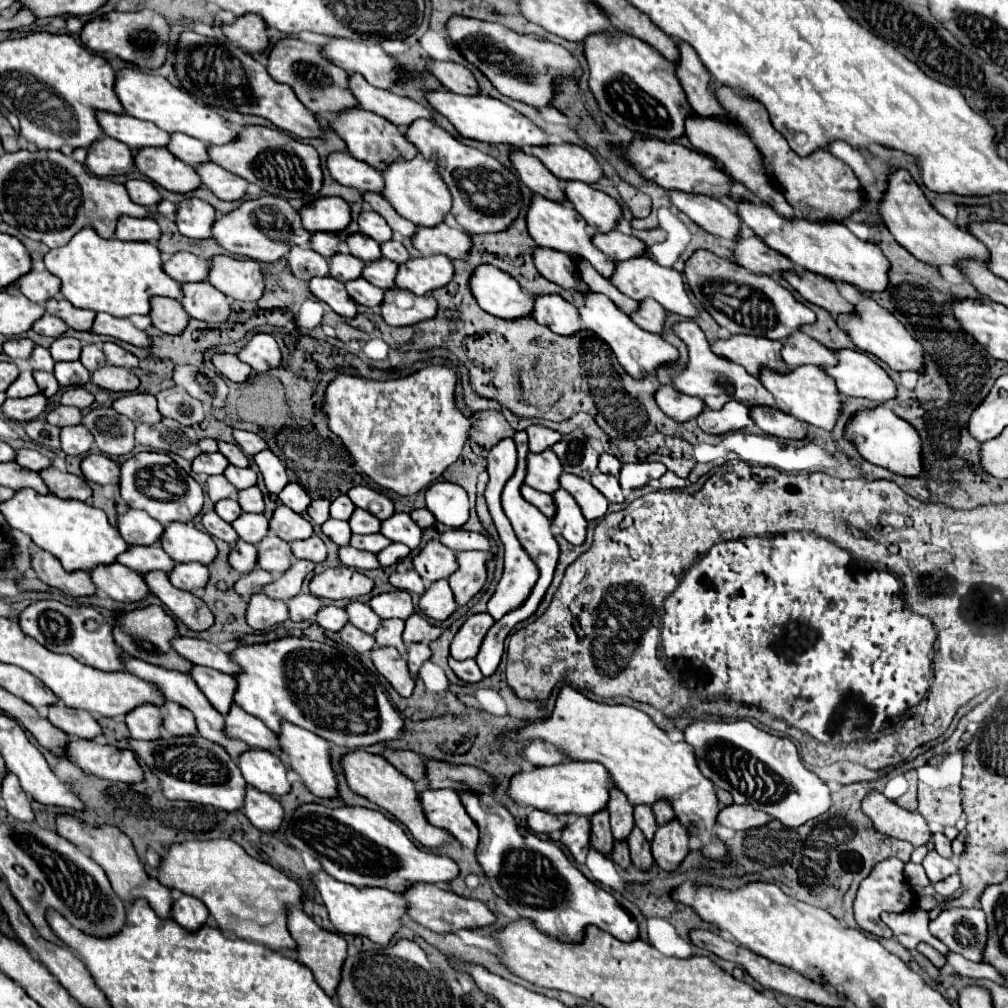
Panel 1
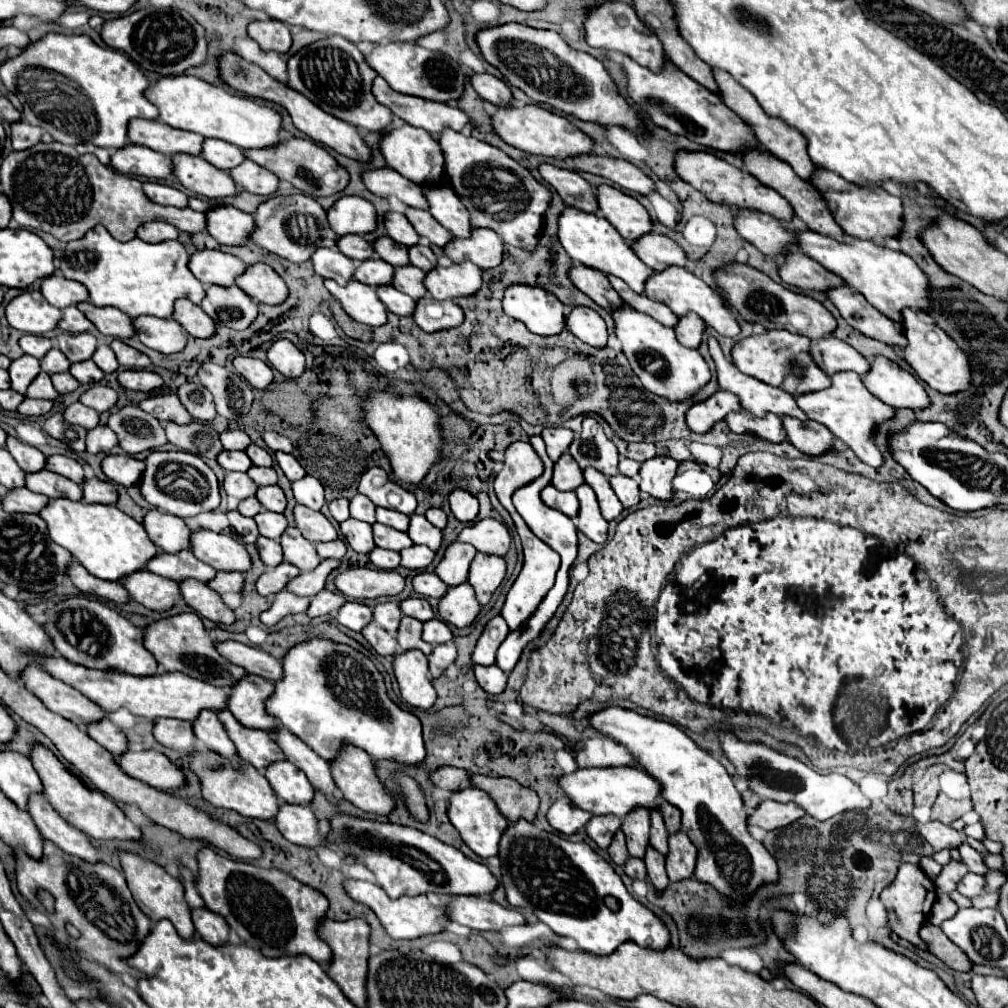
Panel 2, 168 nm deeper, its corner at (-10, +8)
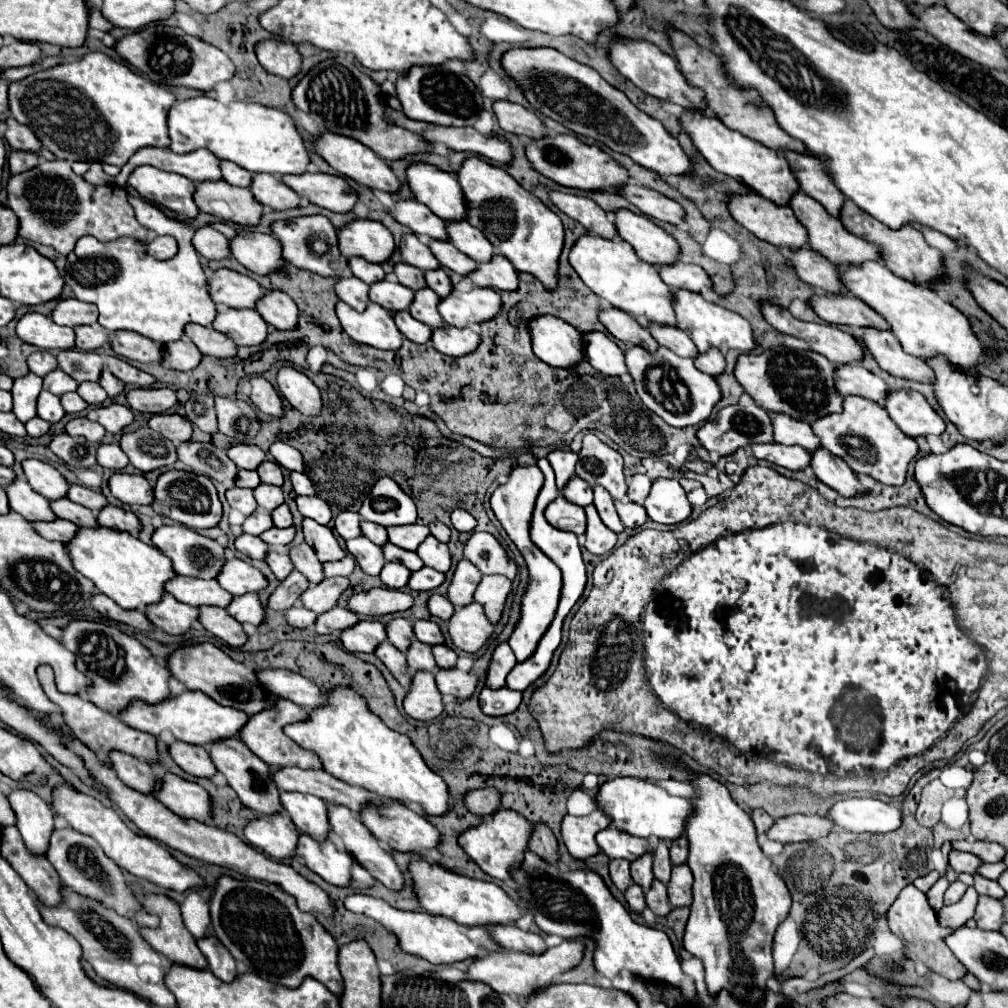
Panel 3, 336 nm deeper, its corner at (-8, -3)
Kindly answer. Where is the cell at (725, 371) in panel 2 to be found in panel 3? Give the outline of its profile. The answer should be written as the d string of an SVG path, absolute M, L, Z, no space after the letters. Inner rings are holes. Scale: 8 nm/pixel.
M769 412L769 418L771 418L775 442L797 444L797 446L803 446L805 450L817 450L821 446L807 422L793 420L783 412Z

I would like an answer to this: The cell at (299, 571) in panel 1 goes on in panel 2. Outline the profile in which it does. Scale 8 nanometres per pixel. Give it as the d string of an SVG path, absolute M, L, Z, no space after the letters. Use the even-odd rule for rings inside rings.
M337 559L321 561L319 567L315 567L313 571L301 573L299 577L291 579L291 583L287 585L287 589L289 589L291 593L303 595L303 597L313 597L313 595L317 595L321 589L325 589L325 581L327 581L329 573L335 571L339 565L341 565L341 561L337 561Z

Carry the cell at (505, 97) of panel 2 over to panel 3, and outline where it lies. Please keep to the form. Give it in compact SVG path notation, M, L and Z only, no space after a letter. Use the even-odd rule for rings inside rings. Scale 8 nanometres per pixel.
M495 100L493 112L499 120L499 126L505 132L513 132L517 136L527 136L527 138L537 138L545 134L543 122L521 104L515 104L509 100Z

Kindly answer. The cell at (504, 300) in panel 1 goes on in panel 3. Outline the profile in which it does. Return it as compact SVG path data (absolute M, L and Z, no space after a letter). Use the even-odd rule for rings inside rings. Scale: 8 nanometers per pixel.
M543 314L527 322L533 352L549 366L571 368L583 360L581 332L557 316Z

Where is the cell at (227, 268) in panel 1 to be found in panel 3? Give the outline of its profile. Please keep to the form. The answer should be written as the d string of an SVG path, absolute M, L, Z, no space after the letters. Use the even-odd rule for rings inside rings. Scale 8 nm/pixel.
M279 290L265 292L261 300L257 300L255 310L263 316L263 320L279 330L291 330L297 326L297 306L295 302Z

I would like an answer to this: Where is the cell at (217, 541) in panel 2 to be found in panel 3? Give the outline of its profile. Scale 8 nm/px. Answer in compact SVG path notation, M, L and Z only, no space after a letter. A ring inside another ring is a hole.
M227 558L221 570L217 572L215 580L219 582L221 588L231 592L233 596L245 592L259 592L261 588L267 586L267 578L257 568L239 558Z

